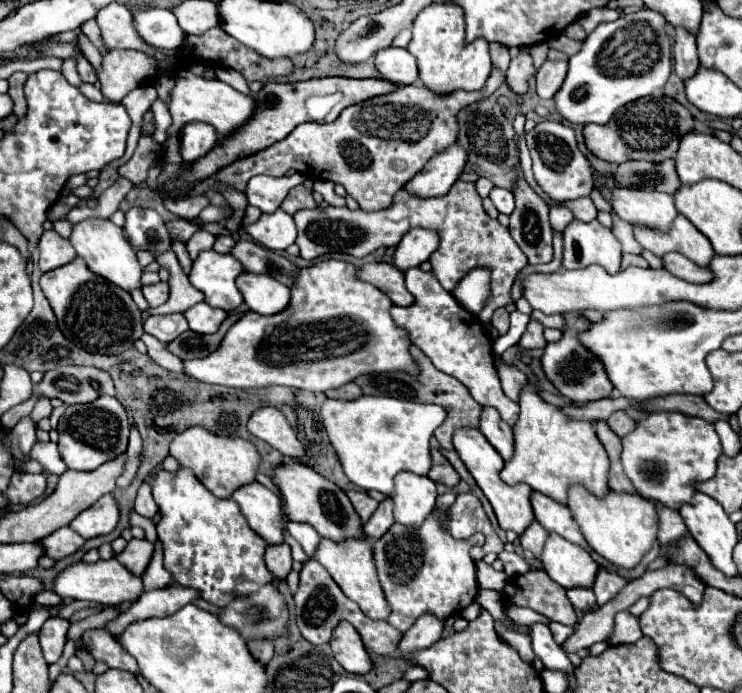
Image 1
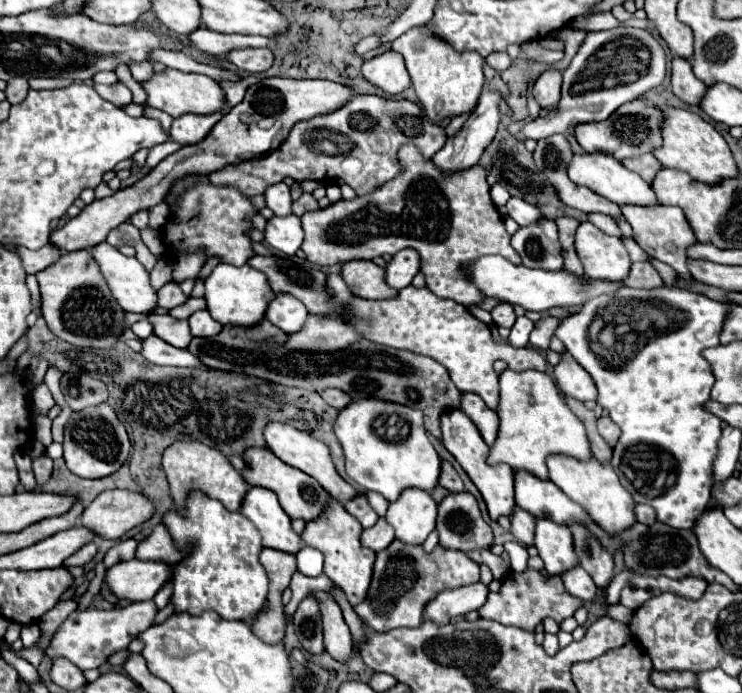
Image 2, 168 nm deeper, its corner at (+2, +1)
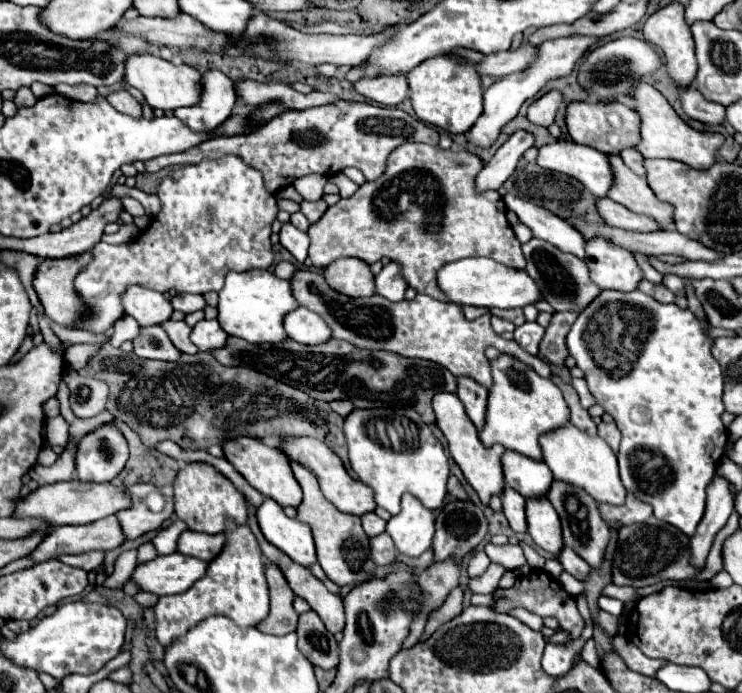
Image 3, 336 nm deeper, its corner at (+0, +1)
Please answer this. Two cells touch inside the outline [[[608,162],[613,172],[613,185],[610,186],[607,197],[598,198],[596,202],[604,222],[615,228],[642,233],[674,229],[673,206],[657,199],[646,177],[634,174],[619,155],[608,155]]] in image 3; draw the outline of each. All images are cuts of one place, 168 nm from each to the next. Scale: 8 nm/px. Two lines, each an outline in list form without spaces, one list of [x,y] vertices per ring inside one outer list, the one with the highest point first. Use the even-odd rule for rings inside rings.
[[[608,155],[608,162],[613,172],[613,185],[607,192],[607,198],[628,210],[649,215],[660,223],[663,230],[674,229],[673,206],[657,199],[646,177],[634,174],[619,155]]]
[[[598,198],[596,204],[599,215],[609,226],[642,233],[662,230],[660,223],[657,223],[649,215],[628,210],[625,206],[613,202],[610,198]]]

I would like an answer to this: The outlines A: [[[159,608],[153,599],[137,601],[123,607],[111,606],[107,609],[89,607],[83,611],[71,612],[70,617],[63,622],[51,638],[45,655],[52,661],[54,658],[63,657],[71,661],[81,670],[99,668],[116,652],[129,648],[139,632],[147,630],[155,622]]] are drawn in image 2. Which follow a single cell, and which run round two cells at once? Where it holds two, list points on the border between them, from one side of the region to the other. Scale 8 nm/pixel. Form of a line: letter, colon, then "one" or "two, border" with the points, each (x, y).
A: one

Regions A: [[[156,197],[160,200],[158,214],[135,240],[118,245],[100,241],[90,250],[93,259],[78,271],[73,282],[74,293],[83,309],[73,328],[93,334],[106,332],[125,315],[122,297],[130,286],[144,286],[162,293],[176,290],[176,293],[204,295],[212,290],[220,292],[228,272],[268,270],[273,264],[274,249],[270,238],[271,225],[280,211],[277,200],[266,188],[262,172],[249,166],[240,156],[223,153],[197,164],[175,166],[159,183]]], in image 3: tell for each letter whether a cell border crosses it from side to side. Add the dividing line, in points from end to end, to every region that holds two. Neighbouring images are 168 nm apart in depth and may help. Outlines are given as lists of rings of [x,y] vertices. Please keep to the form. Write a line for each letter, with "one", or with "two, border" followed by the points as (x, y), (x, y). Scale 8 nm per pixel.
A: one

